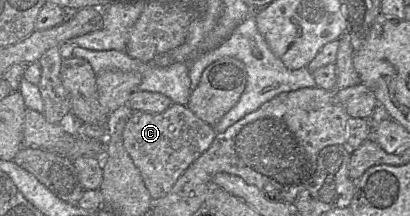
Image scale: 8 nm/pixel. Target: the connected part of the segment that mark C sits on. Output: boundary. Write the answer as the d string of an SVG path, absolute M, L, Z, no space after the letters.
M176 103L161 113L134 111L122 131L124 147L138 168L152 200L164 197L172 189L183 171L209 148L215 136L213 126L198 118L187 105Z

